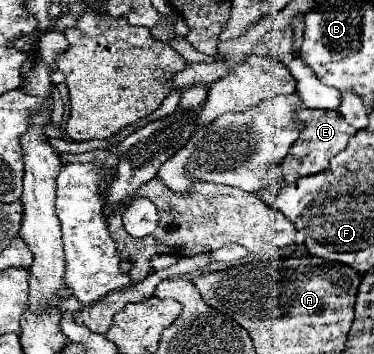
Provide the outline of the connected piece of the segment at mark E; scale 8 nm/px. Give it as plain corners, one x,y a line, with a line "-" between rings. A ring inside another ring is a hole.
299,110
299,120
305,122
305,126
301,128
301,136
299,140
291,146
289,156
285,158
285,162
281,164
281,172
283,172
283,180
285,184
293,184
303,176
311,176
311,174
319,174
329,166
329,160
339,154
349,138
357,132
353,130
353,126
349,126
337,112
327,112
327,110

